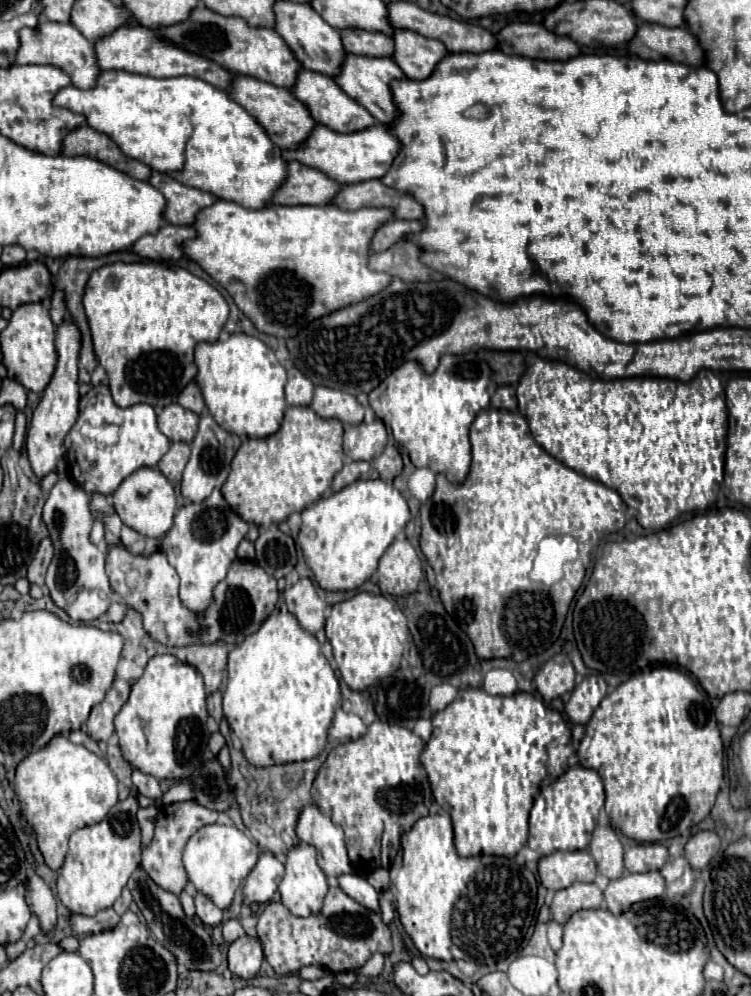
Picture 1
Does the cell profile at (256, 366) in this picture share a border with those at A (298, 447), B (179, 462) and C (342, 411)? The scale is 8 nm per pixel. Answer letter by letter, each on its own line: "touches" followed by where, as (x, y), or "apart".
A: touches (270, 434)
B: apart
C: apart

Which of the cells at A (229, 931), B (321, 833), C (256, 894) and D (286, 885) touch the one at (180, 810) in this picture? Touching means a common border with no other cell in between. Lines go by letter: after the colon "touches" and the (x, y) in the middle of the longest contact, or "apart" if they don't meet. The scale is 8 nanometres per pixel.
A: apart
B: apart
C: apart
D: apart

